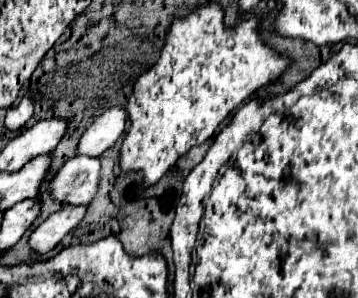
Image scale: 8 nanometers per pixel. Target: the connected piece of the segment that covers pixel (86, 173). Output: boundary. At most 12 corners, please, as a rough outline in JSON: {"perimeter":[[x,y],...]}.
{"perimeter":[[72,157],[52,179],[54,199],[88,205],[98,193],[98,157]]}

